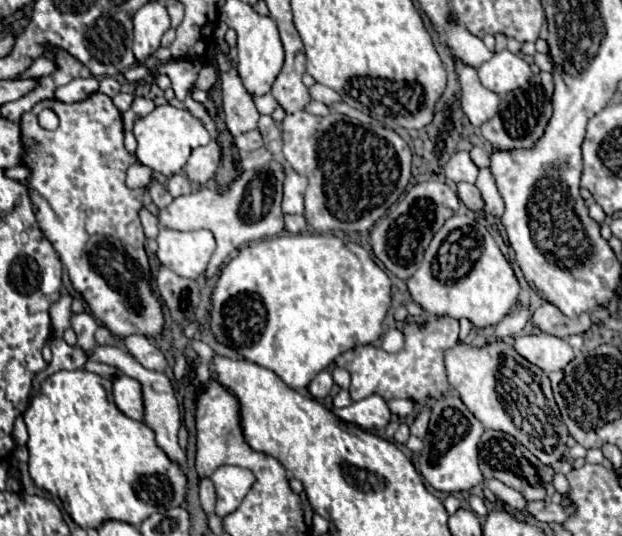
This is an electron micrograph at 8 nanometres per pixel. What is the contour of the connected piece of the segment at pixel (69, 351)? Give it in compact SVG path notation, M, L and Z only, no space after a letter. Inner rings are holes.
M54 338L51 342L52 359L47 369L36 374L32 380L31 395L37 393L46 377L60 370L83 369L87 354L79 346L69 346L63 338Z

